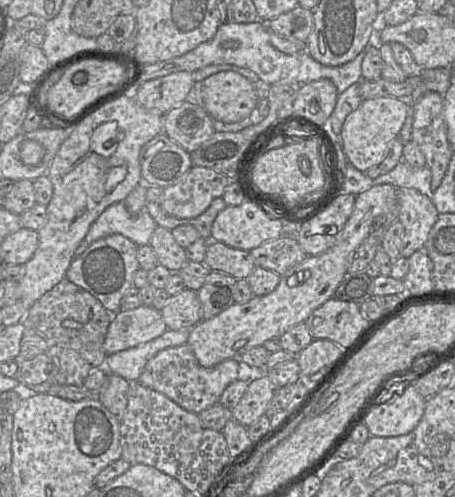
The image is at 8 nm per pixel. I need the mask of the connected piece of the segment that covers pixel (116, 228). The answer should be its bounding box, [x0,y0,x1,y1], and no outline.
[75,201,157,256]

